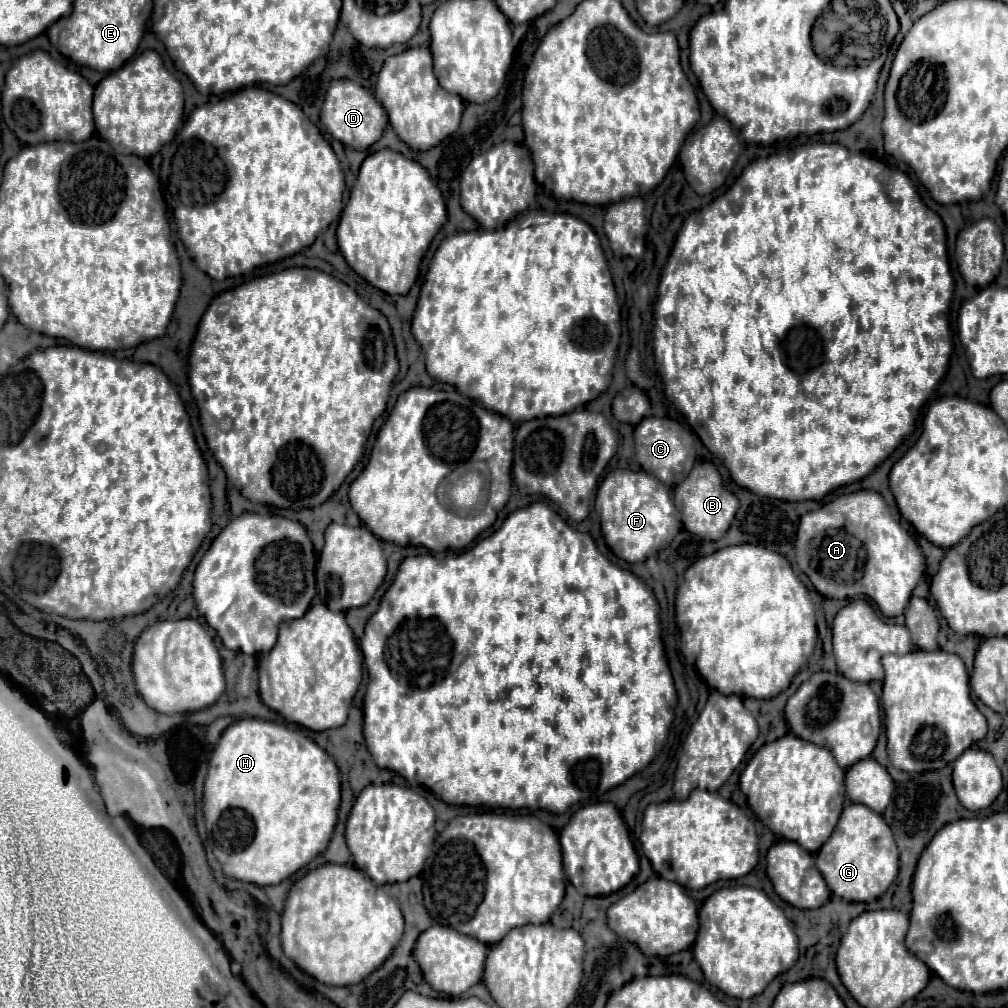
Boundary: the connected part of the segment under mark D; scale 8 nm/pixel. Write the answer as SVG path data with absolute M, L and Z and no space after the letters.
M335 80L329 86L321 108L321 124L341 144L353 150L367 150L371 144L375 144L381 138L383 128L387 126L387 116L385 108L381 108L381 104L363 86L351 80Z

